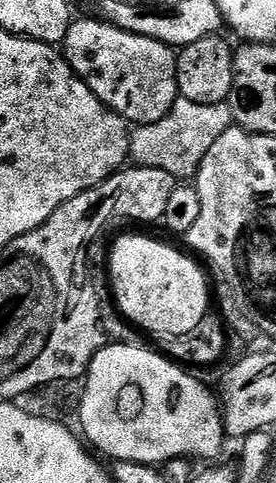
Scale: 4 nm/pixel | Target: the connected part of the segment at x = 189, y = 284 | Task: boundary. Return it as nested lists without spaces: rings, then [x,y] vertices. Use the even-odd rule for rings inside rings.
[[[131,234],[117,239],[111,250],[111,286],[120,312],[154,336],[176,338],[193,332],[208,314],[209,306],[204,267],[191,258],[155,238]]]

